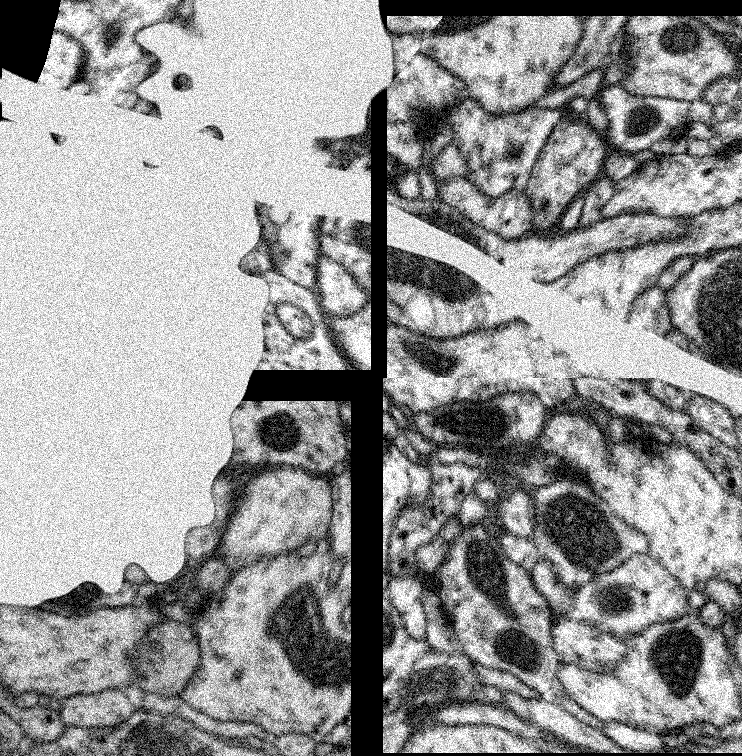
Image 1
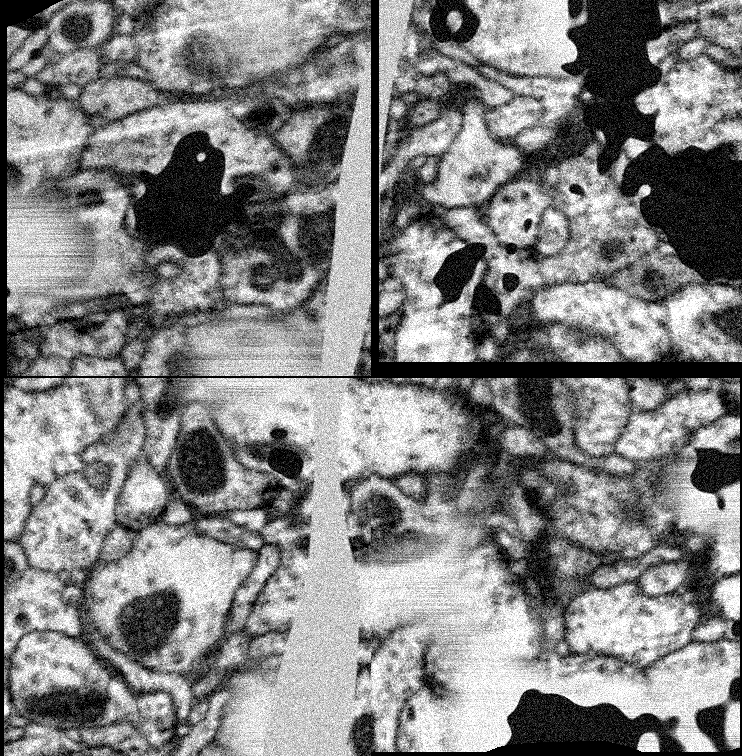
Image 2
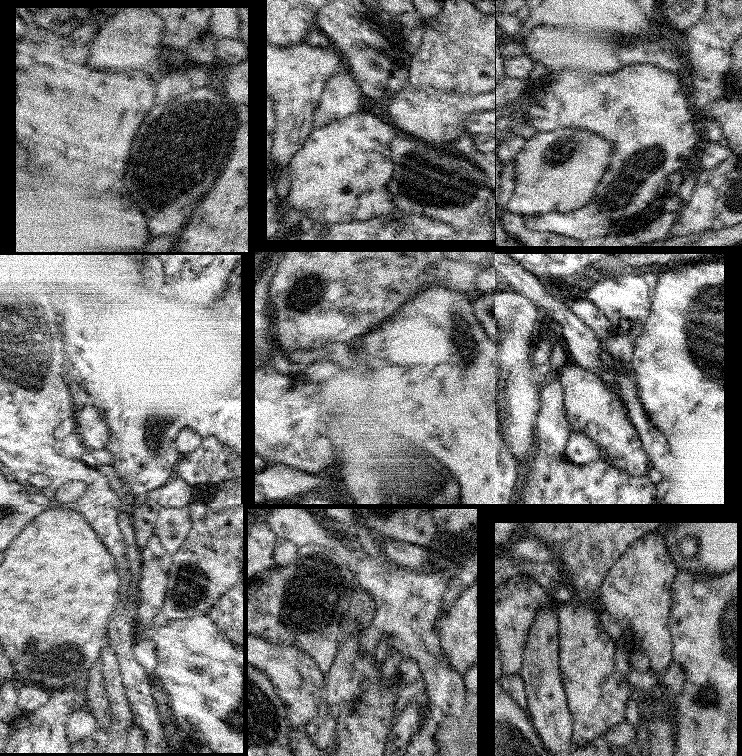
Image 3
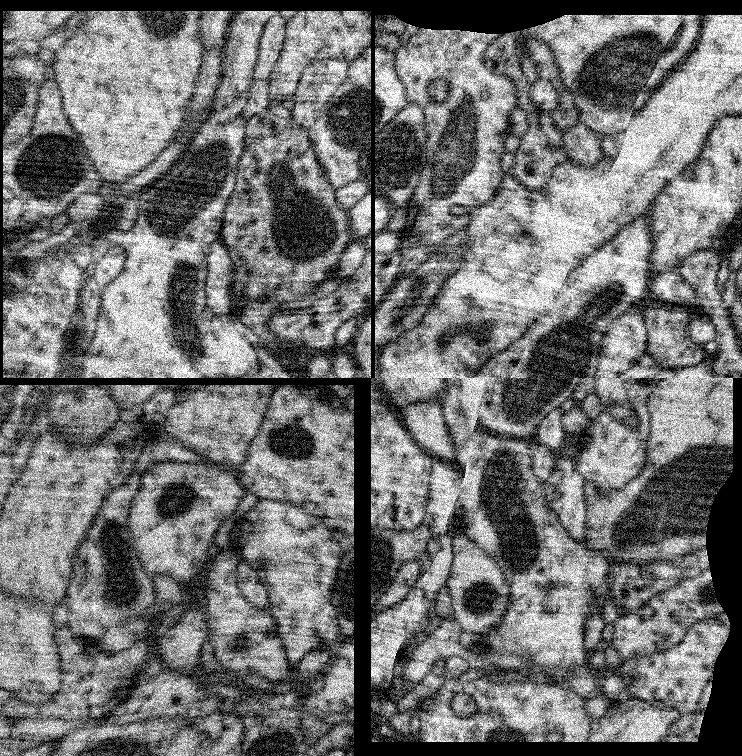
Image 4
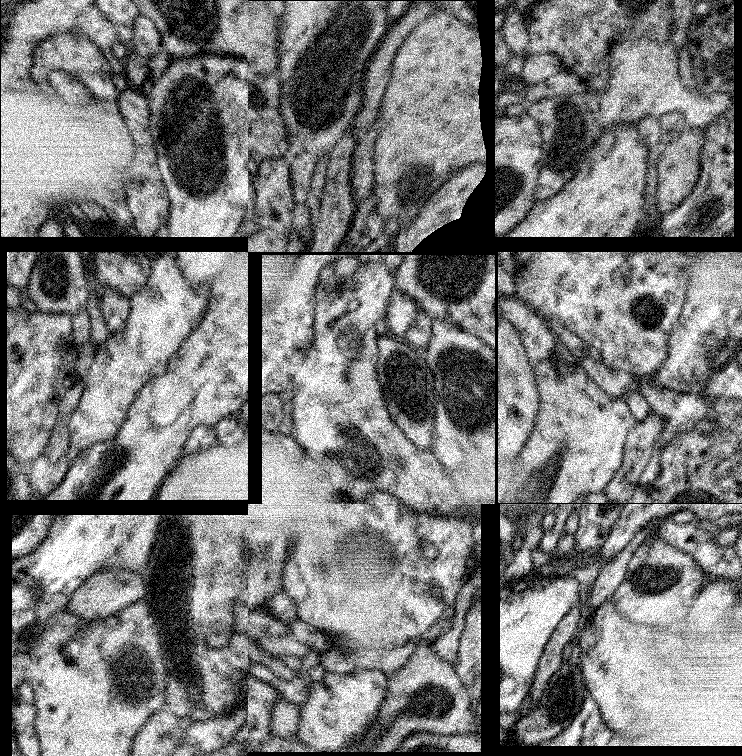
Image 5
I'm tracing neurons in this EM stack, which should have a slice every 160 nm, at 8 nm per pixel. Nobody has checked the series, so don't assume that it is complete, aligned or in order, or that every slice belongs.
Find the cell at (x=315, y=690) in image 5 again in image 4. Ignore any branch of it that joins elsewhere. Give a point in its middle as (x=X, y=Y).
(x=554, y=584)

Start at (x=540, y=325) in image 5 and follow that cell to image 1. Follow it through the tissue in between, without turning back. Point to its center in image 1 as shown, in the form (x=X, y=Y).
(x=342, y=294)

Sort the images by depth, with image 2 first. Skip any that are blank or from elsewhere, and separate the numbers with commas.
2, 3, 1, 4, 5

